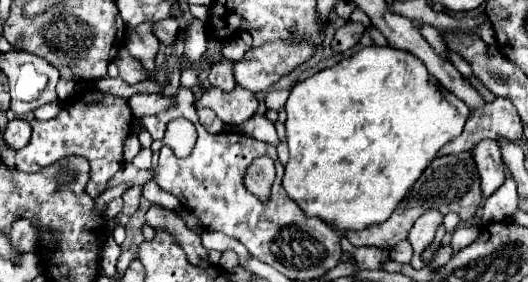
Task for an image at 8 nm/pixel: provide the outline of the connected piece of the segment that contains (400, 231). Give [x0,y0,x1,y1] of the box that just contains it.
[346,152,482,248]

